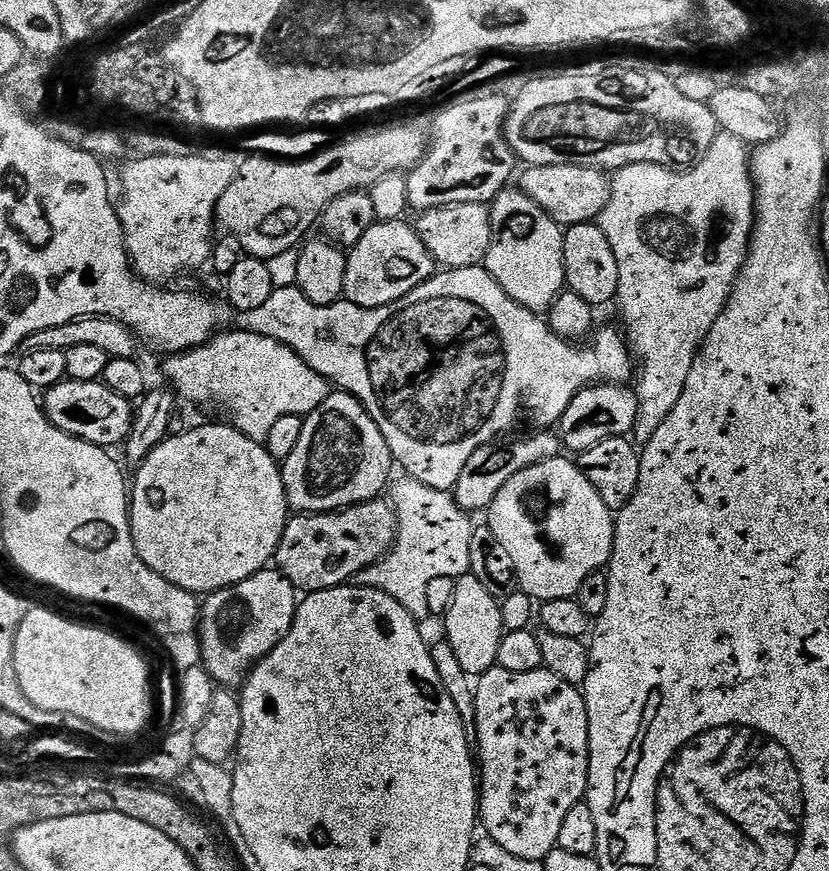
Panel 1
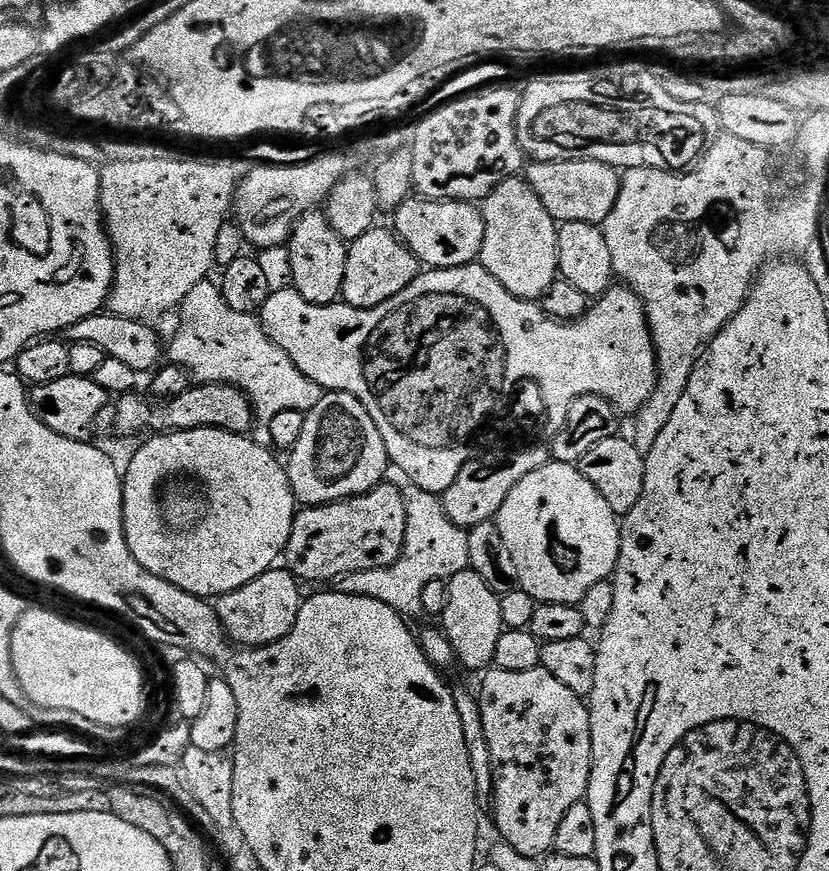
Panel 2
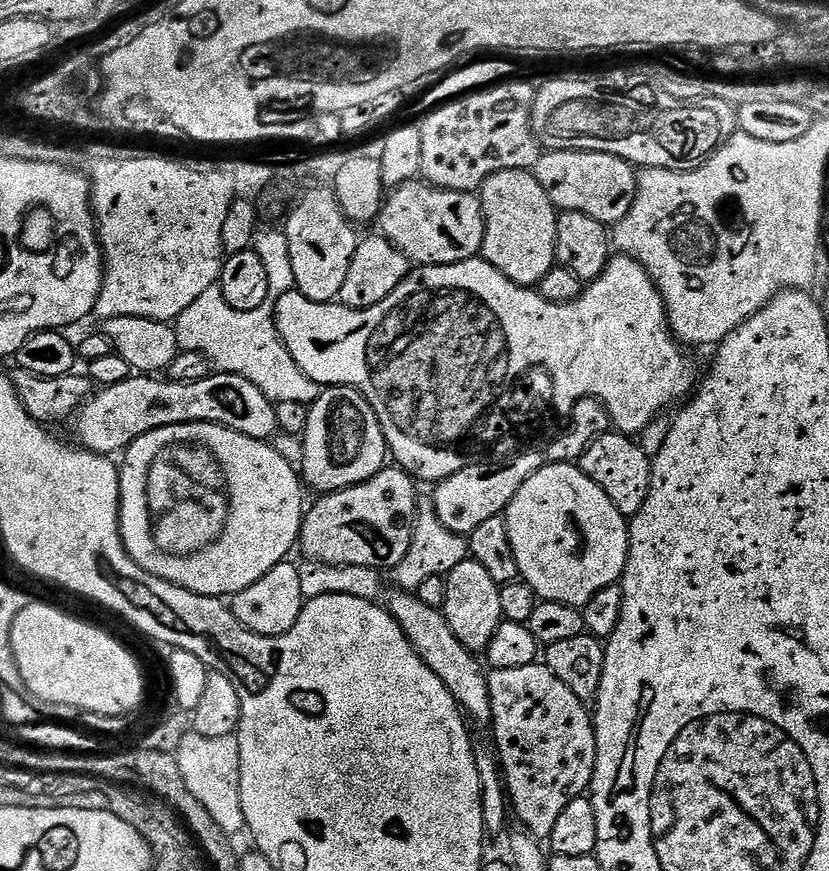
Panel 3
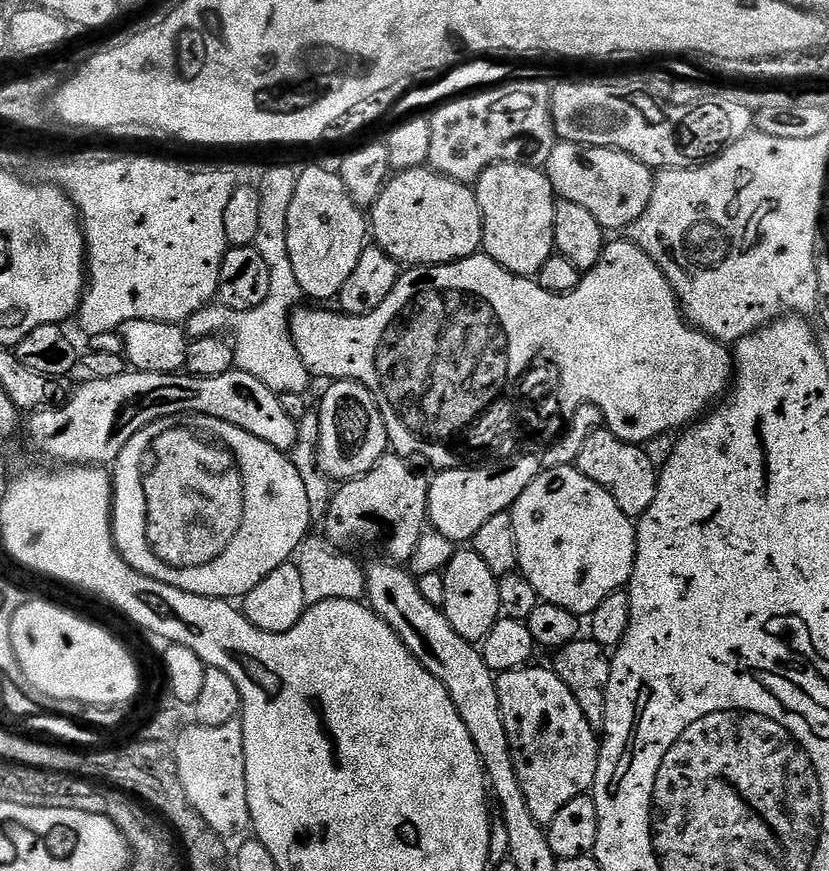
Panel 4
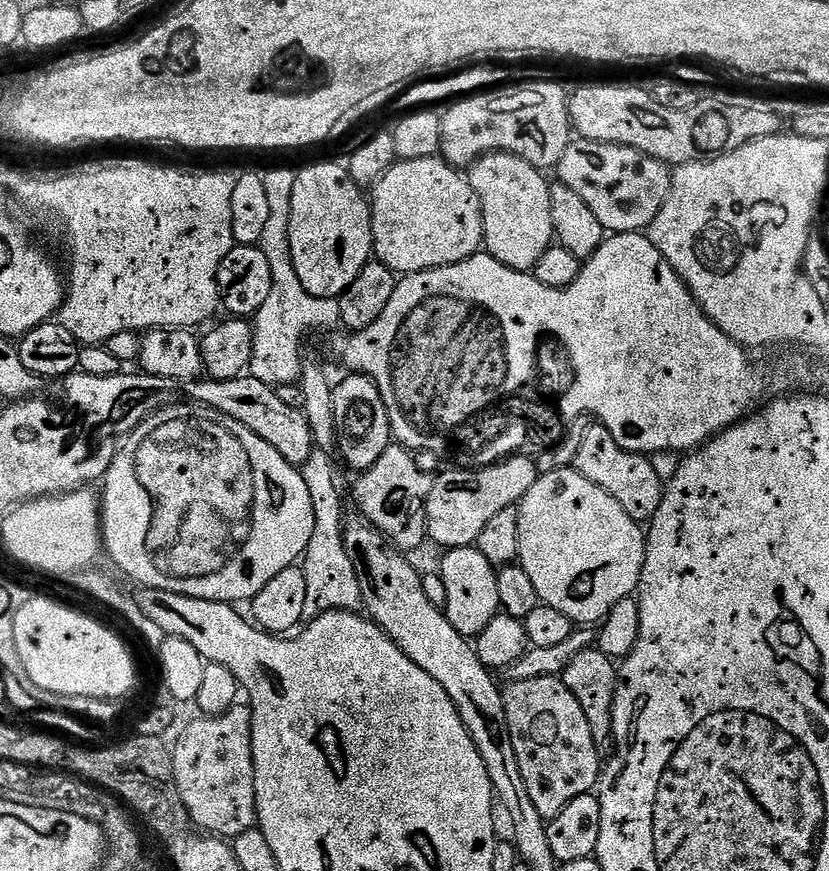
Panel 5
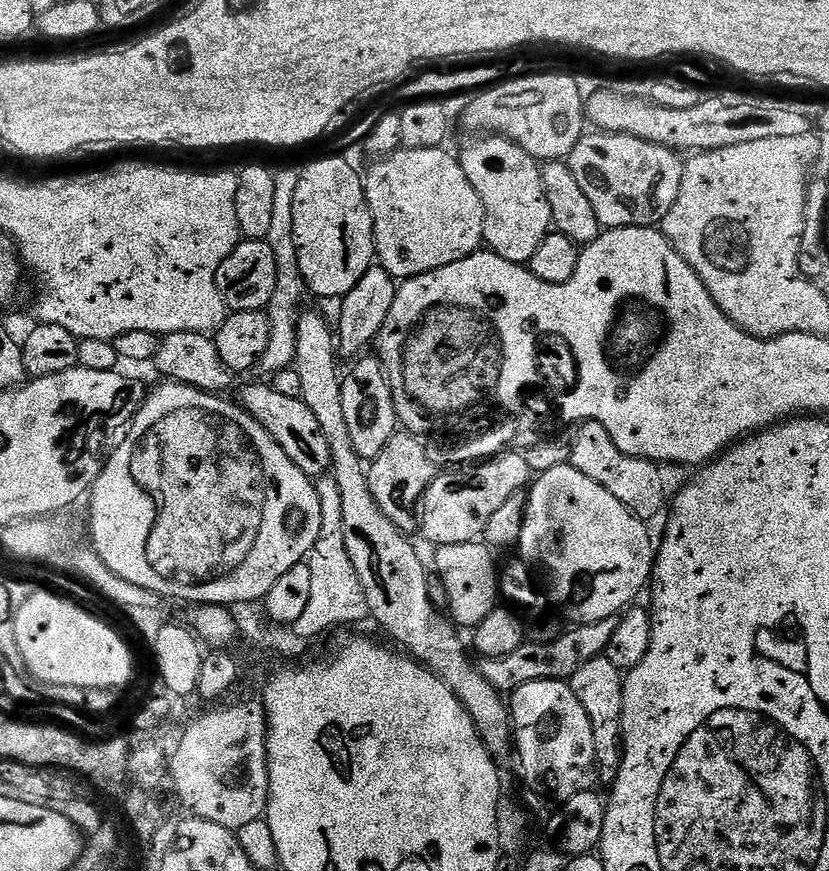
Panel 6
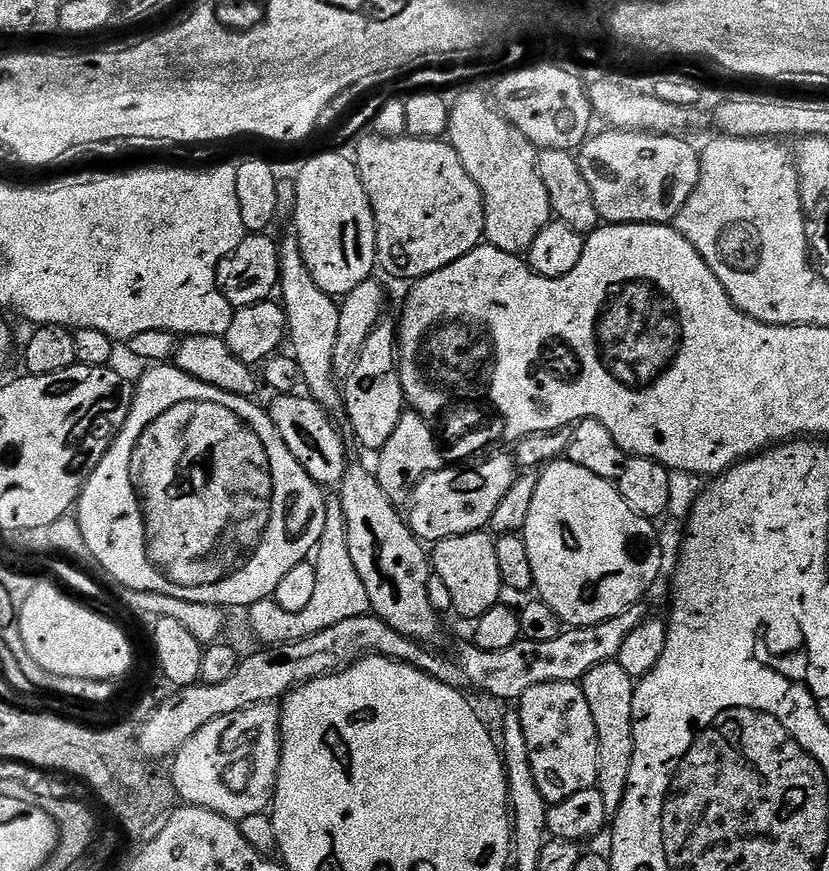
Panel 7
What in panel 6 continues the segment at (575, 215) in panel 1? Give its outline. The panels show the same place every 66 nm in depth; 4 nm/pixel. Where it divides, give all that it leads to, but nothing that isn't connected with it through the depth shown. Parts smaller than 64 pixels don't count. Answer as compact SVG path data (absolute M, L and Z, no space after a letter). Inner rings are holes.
M596 130L585 134L566 163L605 229L659 225L678 202L682 190L685 161L673 149L621 132Z

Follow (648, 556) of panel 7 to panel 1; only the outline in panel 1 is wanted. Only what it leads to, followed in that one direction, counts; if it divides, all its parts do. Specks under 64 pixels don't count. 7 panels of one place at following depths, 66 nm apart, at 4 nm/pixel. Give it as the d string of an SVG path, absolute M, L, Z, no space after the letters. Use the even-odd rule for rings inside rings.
M564 459L538 462L526 470L518 470L518 474L514 474L514 478L510 478L510 482L498 490L494 502L486 510L486 526L494 530L494 536L498 542L502 542L506 554L510 554L510 559L514 561L519 591L525 592L536 602L573 599L578 586L582 586L590 574L607 569L614 546L616 521L613 509L602 502L598 490L590 486L579 467L573 461L571 464Z

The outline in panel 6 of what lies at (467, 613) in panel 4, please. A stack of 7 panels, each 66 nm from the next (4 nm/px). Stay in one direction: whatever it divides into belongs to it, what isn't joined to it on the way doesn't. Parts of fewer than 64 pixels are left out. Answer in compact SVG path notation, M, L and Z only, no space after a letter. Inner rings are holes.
M471 540L461 544L441 544L435 549L435 552L435 571L442 574L444 579L448 599L447 611L450 613L451 619L461 629L475 629L476 625L482 622L482 618L486 618L486 614L490 614L498 606L498 560L492 557L495 556L493 549L483 542Z

